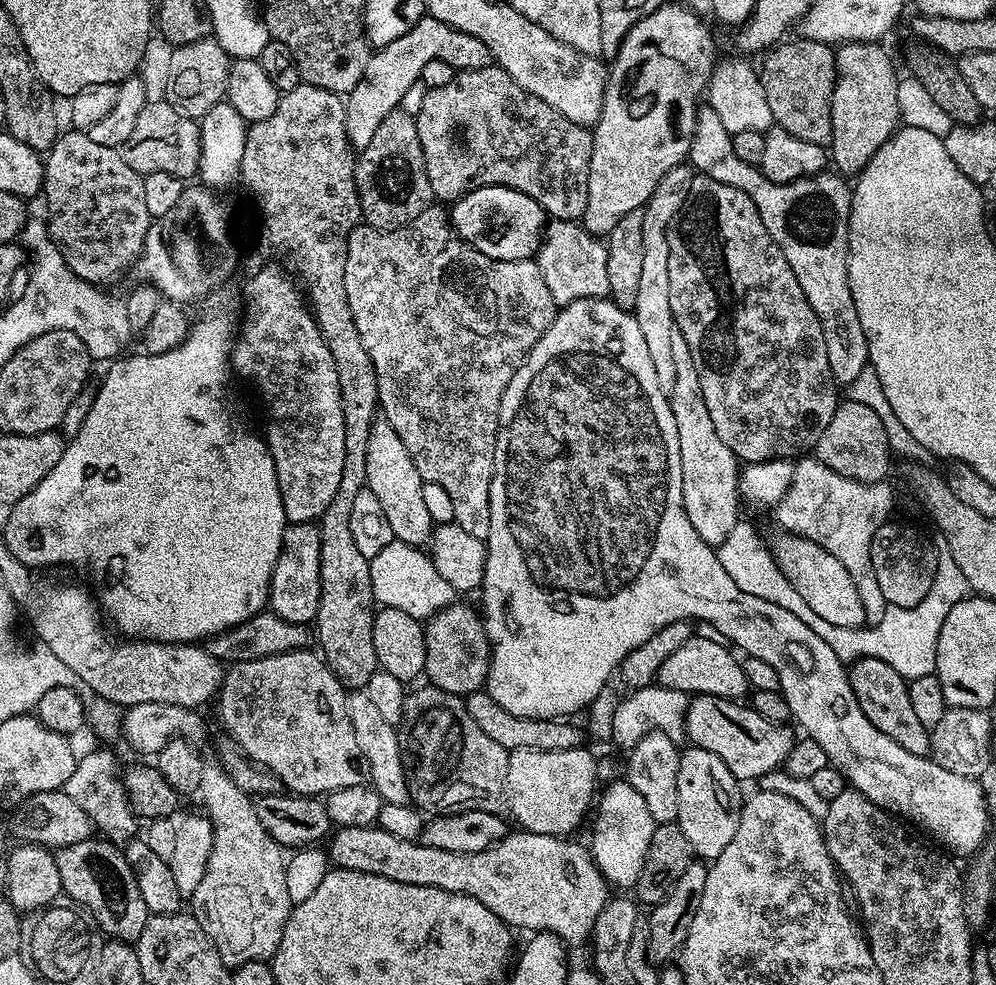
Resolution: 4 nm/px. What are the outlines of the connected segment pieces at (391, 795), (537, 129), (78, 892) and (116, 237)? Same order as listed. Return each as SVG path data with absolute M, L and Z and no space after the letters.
M349 691L347 698L348 713L360 747L359 755L362 760L364 756L363 763L366 765L371 787L380 795L381 801L385 804L408 804L410 800L408 774L402 759L402 740L396 732L397 729L390 722L386 722L382 714L378 714L378 709L374 706L374 702L370 702L367 691Z
M489 66L487 68L466 68L457 71L450 78L450 82L446 82L444 86L429 88L425 91L422 98L422 106L415 117L416 125L418 126L418 142L422 146L422 154L426 162L426 174L430 178L432 195L437 201L448 200L447 202L455 202L460 197L465 196L466 193L473 192L479 188L506 186L507 188L518 190L530 198L534 198L534 202L538 202L538 206L544 209L545 213L552 220L570 220L576 222L583 217L584 207L586 206L588 175L590 174L592 132L585 125L570 122L570 118L558 114L558 110L554 110L554 106L542 102L542 98L522 90L522 86L518 86L518 82L514 82L514 78L510 78L510 74L506 74L506 70L502 70L498 66Z
M89 838L55 849L63 895L69 896L73 905L83 909L94 921L95 927L101 933L105 932L105 937L135 942L150 915L146 902L142 902L142 890L138 890L138 882L134 882L134 874L124 860L123 851L108 840L96 839Z
M64 130L57 136L44 160L44 186L42 201L48 207L46 223L52 241L60 248L65 262L79 280L99 285L103 276L111 274L124 263L135 261L144 249L148 227L153 216L146 210L146 198L142 198L144 176L126 162L120 148L101 146L84 130Z

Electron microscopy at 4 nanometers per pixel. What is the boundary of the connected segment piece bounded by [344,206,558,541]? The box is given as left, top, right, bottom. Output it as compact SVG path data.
M430 206L418 214L410 223L402 228L385 230L372 228L363 222L357 224L356 229L348 239L346 250L346 298L350 306L350 314L354 318L354 326L358 326L358 338L370 354L370 362L374 366L374 374L378 378L378 408L383 419L394 426L398 438L402 438L402 446L410 450L410 458L414 458L414 466L418 466L418 474L429 484L442 486L446 494L450 494L452 503L452 520L466 530L471 537L487 541L490 534L490 482L494 478L494 446L496 445L496 431L500 425L500 407L502 394L506 386L510 386L510 378L522 366L522 362L530 354L530 350L550 330L558 311L558 305L550 294L550 286L546 286L546 278L542 278L542 270L535 259L530 260L495 260L470 246L463 240L455 228L447 211L440 206Z

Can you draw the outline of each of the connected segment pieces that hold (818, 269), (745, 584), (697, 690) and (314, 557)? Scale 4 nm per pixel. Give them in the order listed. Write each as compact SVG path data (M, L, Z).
M707 106L701 107L695 117L688 160L699 175L714 178L714 182L726 182L726 186L742 190L754 202L778 250L786 254L786 262L790 262L790 270L794 270L806 302L810 302L814 314L818 314L818 322L822 322L832 377L840 386L854 382L869 363L866 334L862 322L858 322L848 277L848 213L852 193L849 185L844 185L845 177L825 170L791 180L789 184L770 182L757 165L742 162L734 154L732 133L722 126L722 118L718 118L715 110Z
M737 522L734 530L730 530L730 534L726 536L726 542L718 545L722 570L730 574L730 579L734 581L734 586L738 586L738 590L746 590L746 594L754 594L754 598L766 598L766 602L774 602L782 606L782 610L790 610L790 614L802 618L802 622L806 622L806 626L810 626L810 630L814 630L814 634L818 634L818 638L822 638L822 642L826 642L826 646L830 646L830 650L834 650L834 654L838 654L838 658L842 661L855 662L863 656L882 658L882 662L894 666L894 670L898 670L898 674L902 674L909 681L935 673L936 647L942 622L946 614L954 610L956 603L963 600L970 592L962 570L958 570L958 562L954 562L954 558L947 550L939 553L934 586L930 586L930 594L926 594L926 598L922 598L918 606L909 608L889 606L879 613L880 621L873 628L830 626L830 622L814 614L814 610L806 606L802 594L798 594L798 590L790 586L786 574L782 574L782 570L772 557L766 540L764 544L763 538L750 525L744 523Z
M694 634L679 650L674 650L674 654L670 654L666 662L662 662L658 677L659 687L701 696L743 701L750 692L743 663L732 657L733 649L727 643L716 640Z
M315 523L288 524L282 534L282 546L268 587L268 604L278 618L286 622L311 625L318 614L322 582L322 538Z

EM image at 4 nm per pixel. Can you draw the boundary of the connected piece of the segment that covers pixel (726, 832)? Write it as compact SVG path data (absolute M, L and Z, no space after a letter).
M688 746L681 751L678 762L678 814L676 820L682 834L690 842L693 853L705 862L711 862L730 846L730 838L734 838L734 830L738 830L740 817L741 781L722 762L718 754L710 750L702 750Z

